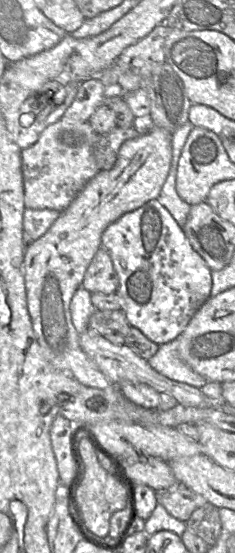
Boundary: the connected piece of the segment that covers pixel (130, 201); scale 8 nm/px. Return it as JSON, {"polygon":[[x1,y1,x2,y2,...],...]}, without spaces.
{"polygon":[[151,126,138,137,125,141,114,166,100,170,90,179,47,232,25,249,23,267,27,309,34,334,46,359,60,371,70,370,84,386,117,388,82,350,80,334,71,319,71,299,81,287,93,257,102,247,105,229,124,214,159,197,171,166,171,139,172,133]]}

